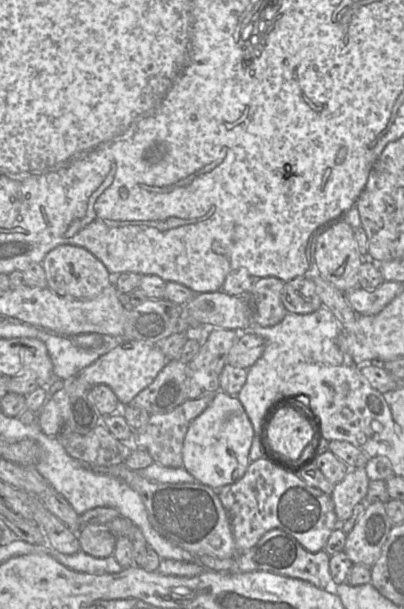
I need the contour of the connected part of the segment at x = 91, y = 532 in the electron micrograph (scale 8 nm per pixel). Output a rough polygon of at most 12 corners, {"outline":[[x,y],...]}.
{"outline":[[105,524],[81,527],[81,551],[113,555],[116,536]]}

